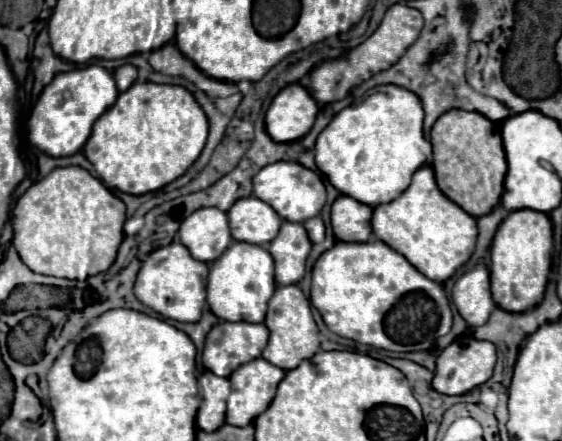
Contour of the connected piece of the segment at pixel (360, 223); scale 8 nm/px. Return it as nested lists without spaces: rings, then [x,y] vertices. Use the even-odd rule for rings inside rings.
[[[339,196],[331,208],[331,226],[335,238],[341,242],[371,240],[371,214],[371,206],[349,196]]]

